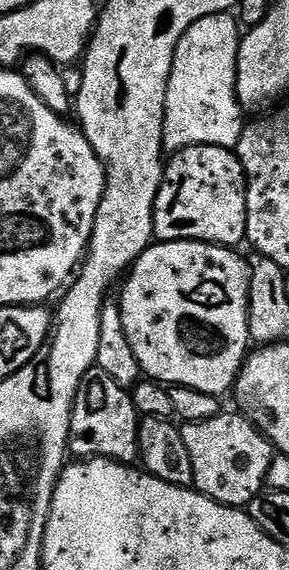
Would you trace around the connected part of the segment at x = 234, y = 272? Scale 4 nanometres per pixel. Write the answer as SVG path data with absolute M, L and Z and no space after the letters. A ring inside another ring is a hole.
M165 240L152 243L137 257L126 273L127 285L123 288L123 296L118 297L121 310L121 322L125 322L125 338L129 338L129 346L133 346L133 354L137 354L140 373L164 386L185 386L193 390L201 390L201 394L213 394L220 398L226 397L235 386L235 379L239 371L243 369L243 362L249 355L249 347L252 343L249 334L249 322L247 321L247 294L251 281L249 264L246 259L238 256L235 248L222 248L220 244L202 244L192 240Z

